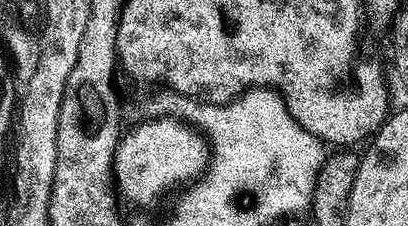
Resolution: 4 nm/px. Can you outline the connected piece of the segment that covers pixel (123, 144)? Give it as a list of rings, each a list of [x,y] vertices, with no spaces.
[[[173,116],[149,119],[135,128],[127,127],[114,152],[112,175],[117,195],[138,208],[150,208],[165,192],[197,181],[205,173],[212,155],[206,137],[185,120],[175,120]]]

